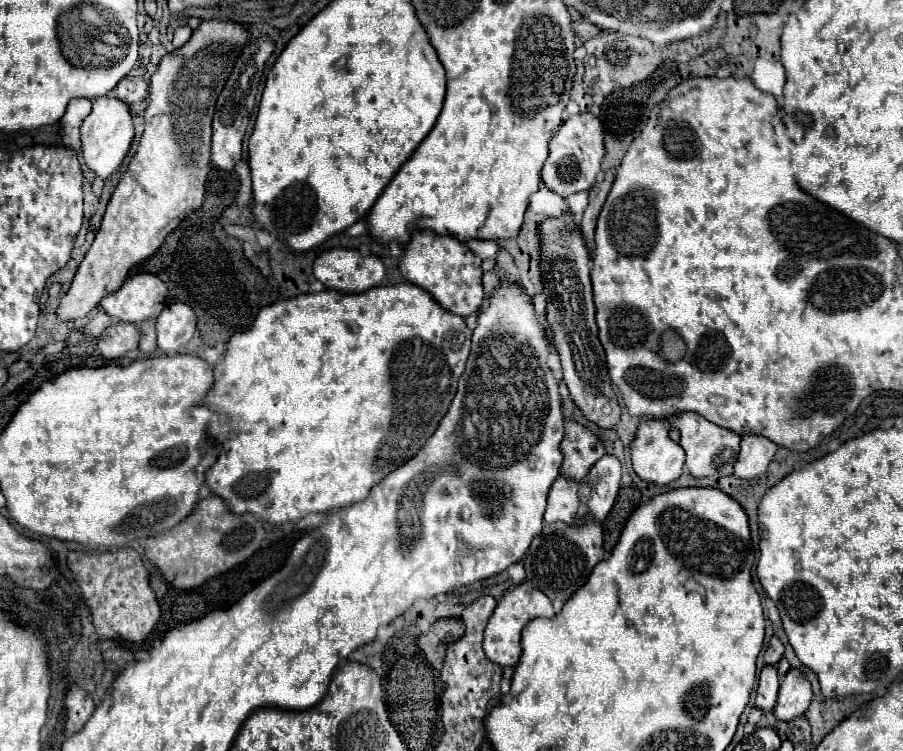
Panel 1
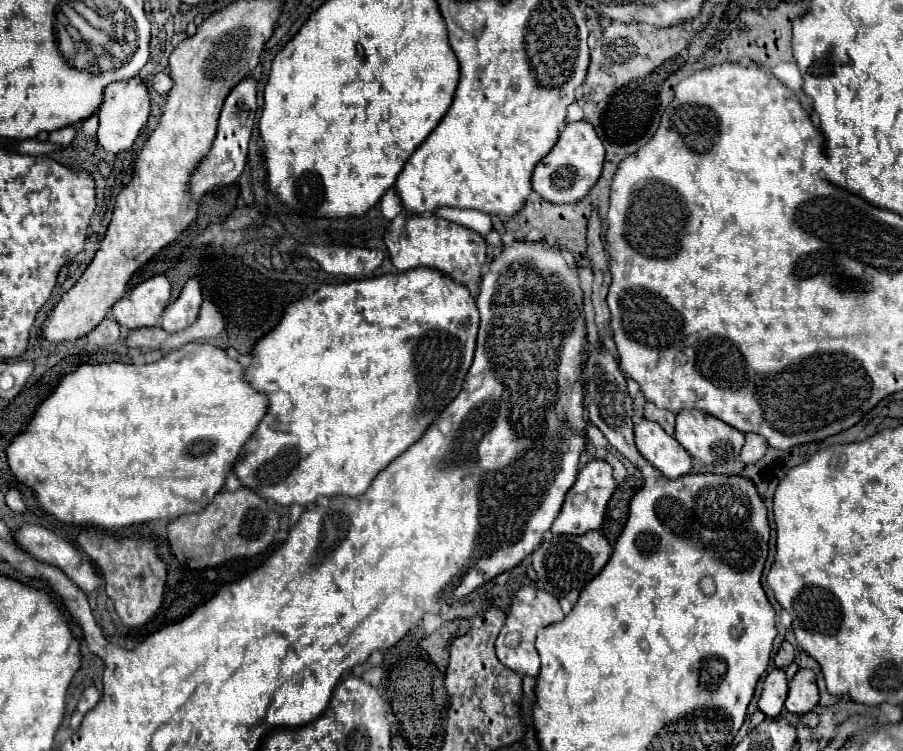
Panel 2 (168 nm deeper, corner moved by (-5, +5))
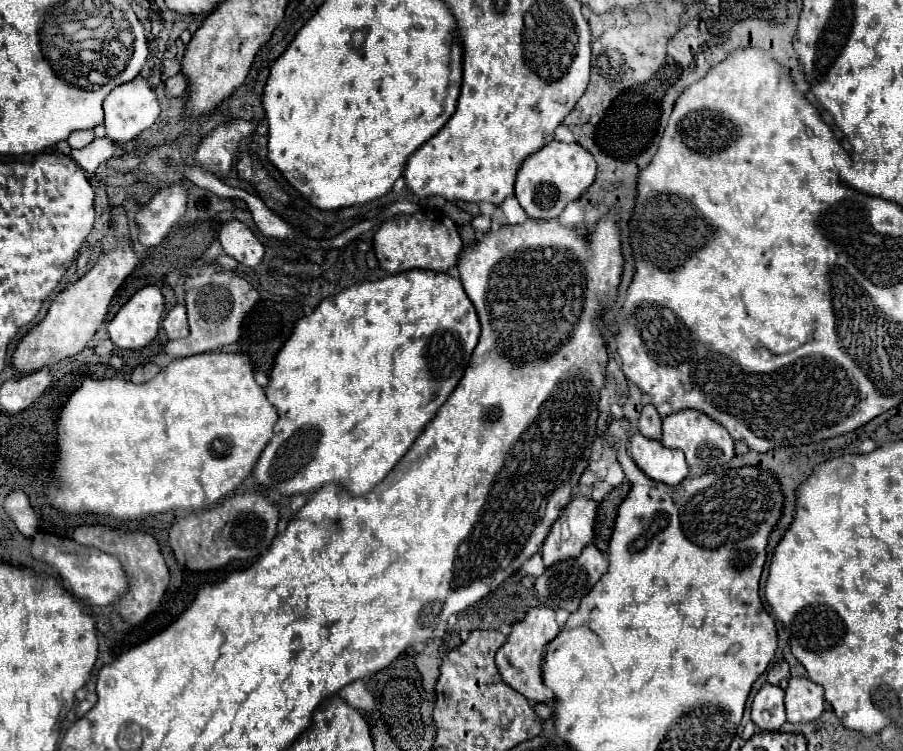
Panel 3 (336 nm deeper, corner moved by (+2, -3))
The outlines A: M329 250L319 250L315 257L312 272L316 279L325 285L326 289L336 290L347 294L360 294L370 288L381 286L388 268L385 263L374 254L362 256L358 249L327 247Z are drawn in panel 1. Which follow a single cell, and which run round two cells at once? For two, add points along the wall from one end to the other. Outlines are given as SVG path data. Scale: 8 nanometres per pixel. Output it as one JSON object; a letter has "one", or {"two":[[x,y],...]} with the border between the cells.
{"A":"one"}

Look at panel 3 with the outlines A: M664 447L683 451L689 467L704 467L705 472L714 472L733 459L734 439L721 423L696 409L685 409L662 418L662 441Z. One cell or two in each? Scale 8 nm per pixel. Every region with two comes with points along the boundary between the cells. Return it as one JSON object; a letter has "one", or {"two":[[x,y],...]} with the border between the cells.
{"A":"one"}

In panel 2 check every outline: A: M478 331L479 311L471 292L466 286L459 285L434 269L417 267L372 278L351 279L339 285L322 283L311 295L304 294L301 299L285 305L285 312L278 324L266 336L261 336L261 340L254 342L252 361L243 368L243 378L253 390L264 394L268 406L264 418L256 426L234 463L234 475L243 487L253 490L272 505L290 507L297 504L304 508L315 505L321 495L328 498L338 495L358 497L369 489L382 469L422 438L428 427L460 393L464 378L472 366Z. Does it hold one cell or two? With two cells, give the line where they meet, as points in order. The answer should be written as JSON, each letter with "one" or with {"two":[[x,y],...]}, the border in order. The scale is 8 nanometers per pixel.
{"A":"one"}

